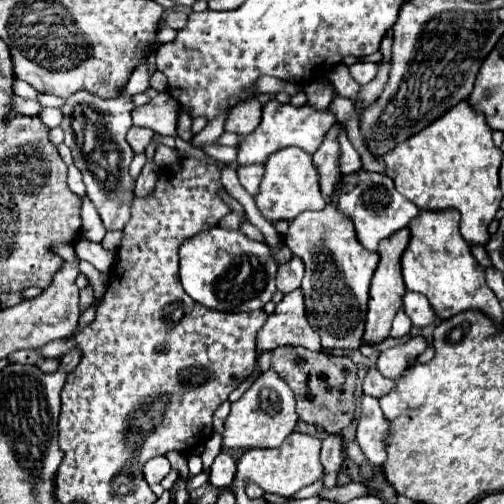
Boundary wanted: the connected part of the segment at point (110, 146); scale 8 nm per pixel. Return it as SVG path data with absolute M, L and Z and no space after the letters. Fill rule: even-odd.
M85 90L71 94L65 100L65 104L59 108L63 112L61 128L65 132L65 144L71 148L73 164L83 174L83 182L87 186L87 196L95 204L107 230L123 230L123 226L127 224L127 218L129 218L131 202L135 198L133 196L135 180L129 176L129 164L131 164L135 152L131 150L131 146L125 140L127 130L133 126L133 122L131 122L133 108L135 106L131 104L131 96L105 100L105 98L99 98L95 94L85 92ZM91 112L99 116L99 124L95 124L93 118L87 118L85 128L83 128L83 140L79 144L79 140L77 140L79 134L73 130L73 120L77 116L87 116ZM101 128L103 128L103 136L101 136Z

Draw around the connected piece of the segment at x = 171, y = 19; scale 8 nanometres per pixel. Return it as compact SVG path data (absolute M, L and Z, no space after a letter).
M175 10L175 12L167 14L165 24L171 26L173 30L181 30L181 28L185 28L185 24L187 24L187 14L185 14L183 10Z

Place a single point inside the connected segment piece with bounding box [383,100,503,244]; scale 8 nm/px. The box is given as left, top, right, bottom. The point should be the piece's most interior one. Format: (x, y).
(453, 163)

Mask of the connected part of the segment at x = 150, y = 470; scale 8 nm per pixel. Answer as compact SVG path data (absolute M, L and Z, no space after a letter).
M157 456L147 462L147 466L143 468L143 474L145 474L147 484L153 486L153 484L159 484L169 474L169 470L171 470L169 460L165 456Z

